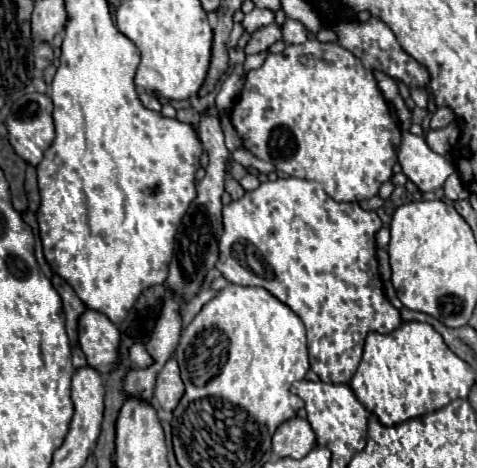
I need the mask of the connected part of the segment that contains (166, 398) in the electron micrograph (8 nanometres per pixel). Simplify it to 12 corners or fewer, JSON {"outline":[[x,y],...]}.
{"outline":[[170,358],[158,372],[154,402],[174,410],[184,394],[180,370]]}

